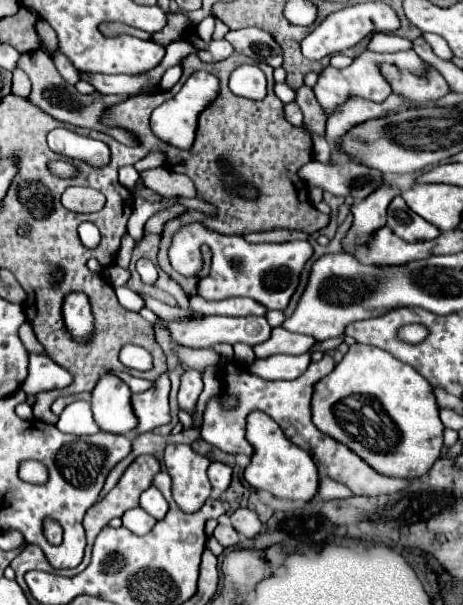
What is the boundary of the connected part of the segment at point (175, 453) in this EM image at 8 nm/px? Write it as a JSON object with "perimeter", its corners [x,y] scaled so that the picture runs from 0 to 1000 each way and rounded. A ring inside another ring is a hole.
{"perimeter":[[[363,737],[354,750],[359,780],[371,790],[371,817],[397,846],[423,846],[454,823],[454,797],[445,787],[449,760],[410,737]]]}

